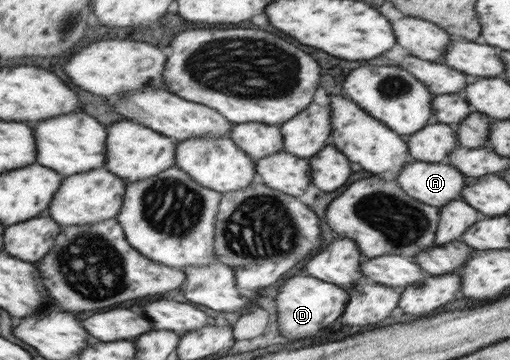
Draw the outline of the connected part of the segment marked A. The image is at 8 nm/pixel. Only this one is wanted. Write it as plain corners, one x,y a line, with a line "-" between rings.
415,159
401,170
397,180
397,183
416,200
437,207
439,210
442,206
447,206
451,200
462,199
461,192
464,191
467,182
468,178
446,161
430,163

